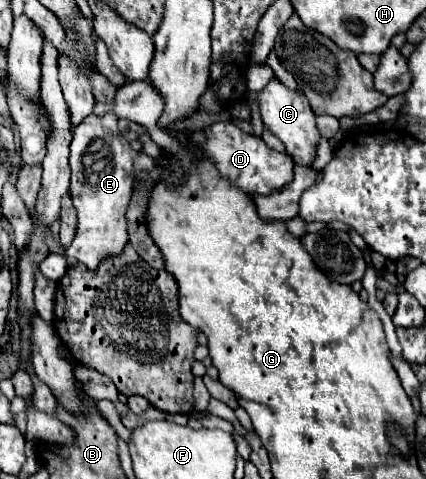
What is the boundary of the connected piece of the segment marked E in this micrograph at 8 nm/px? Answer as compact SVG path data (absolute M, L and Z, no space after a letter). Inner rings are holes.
M89 114L73 132L71 142L71 200L77 210L79 226L73 244L67 254L77 258L89 270L97 270L101 260L117 256L127 244L127 222L125 210L131 200L133 188L133 158L135 150L129 148L127 140L117 130L117 118L105 114L105 118L95 118ZM105 152L105 162L103 162Z

